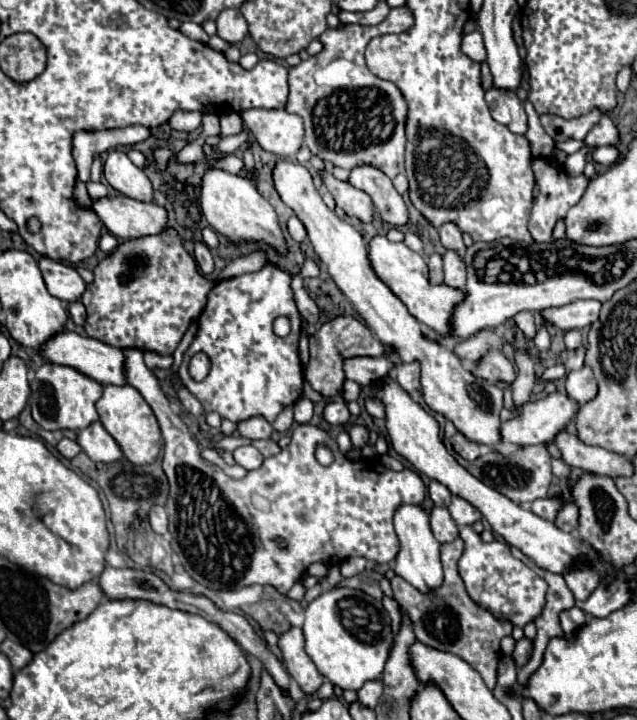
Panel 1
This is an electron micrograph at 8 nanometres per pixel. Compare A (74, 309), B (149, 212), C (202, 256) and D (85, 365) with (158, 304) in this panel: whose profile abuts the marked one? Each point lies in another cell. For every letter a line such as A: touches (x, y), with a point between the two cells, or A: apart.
A: touches (86, 312)
B: touches (144, 236)
C: touches (199, 270)
D: touches (105, 342)

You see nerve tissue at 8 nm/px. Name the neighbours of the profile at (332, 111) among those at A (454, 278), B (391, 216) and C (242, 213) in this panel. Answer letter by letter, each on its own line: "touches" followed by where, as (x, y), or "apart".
A: apart
B: touches (376, 168)
C: apart

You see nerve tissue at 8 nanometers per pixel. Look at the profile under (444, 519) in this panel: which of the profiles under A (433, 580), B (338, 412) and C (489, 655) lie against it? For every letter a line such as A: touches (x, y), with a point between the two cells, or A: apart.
A: touches (432, 531)
B: apart
C: touches (451, 540)

